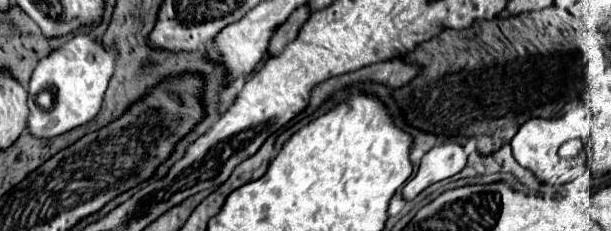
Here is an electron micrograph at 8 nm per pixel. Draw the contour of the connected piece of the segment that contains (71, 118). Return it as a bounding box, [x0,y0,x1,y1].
[27,35,115,139]

